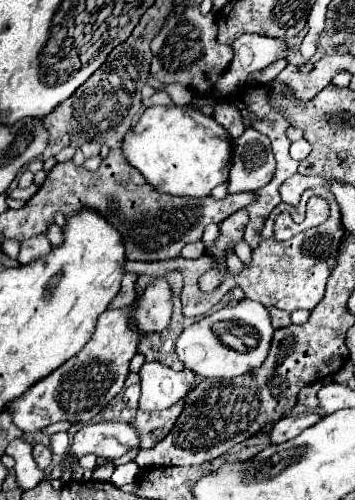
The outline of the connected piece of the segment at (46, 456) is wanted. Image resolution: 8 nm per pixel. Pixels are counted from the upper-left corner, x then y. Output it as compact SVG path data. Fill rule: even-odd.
M34 445L32 455L34 455L34 461L36 461L38 469L42 469L42 471L44 471L44 469L50 465L50 461L52 461L52 451L50 451L48 445Z

